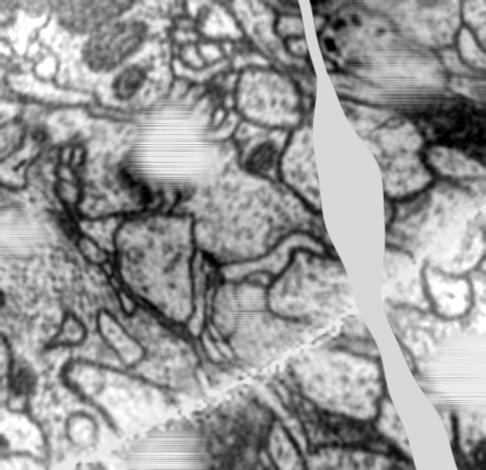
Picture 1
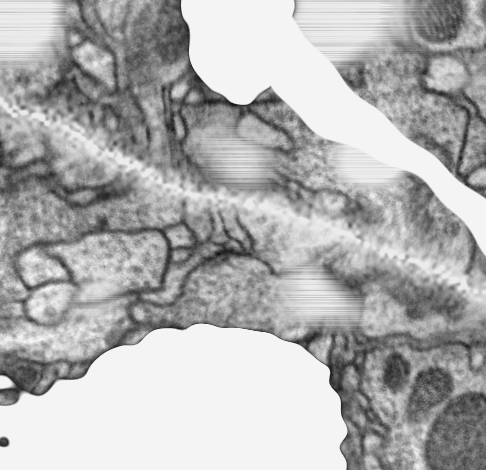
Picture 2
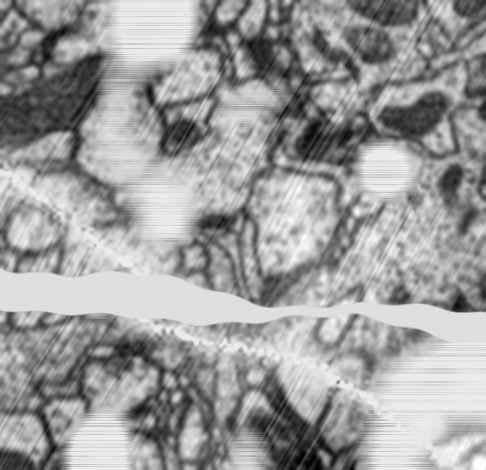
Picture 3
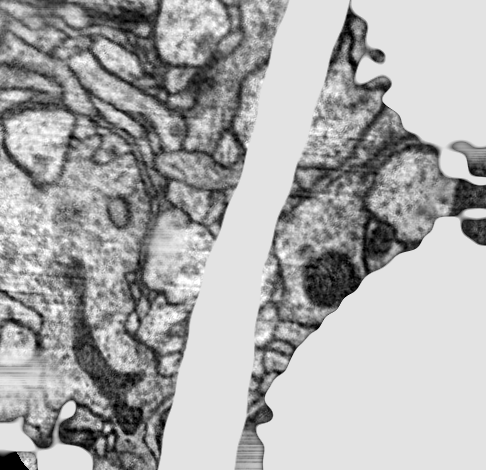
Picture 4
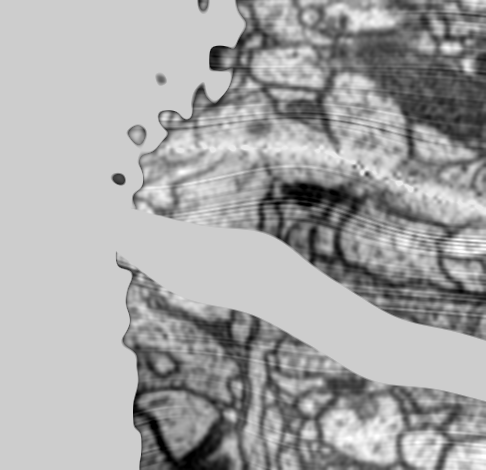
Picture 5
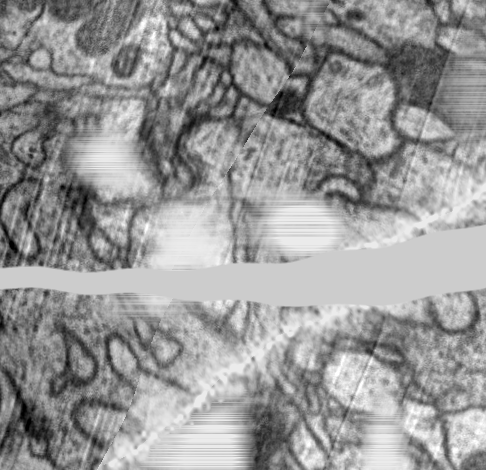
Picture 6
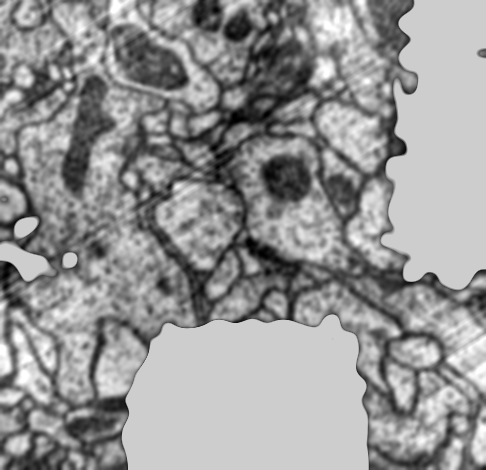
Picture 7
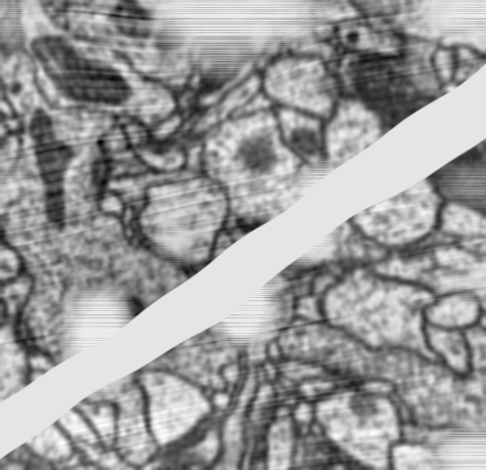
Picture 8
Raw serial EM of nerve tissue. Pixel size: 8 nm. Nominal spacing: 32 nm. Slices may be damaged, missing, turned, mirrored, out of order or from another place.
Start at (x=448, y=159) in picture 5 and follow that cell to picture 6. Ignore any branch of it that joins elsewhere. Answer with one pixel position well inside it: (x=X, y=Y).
(x=412, y=122)

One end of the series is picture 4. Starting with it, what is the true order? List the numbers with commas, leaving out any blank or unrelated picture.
4, 7, 8, 5, 3, 2, 1, 6

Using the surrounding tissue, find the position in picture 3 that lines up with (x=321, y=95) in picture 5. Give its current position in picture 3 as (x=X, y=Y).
(x=157, y=115)

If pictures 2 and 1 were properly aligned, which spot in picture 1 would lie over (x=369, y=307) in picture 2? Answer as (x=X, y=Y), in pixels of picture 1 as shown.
(x=120, y=152)

